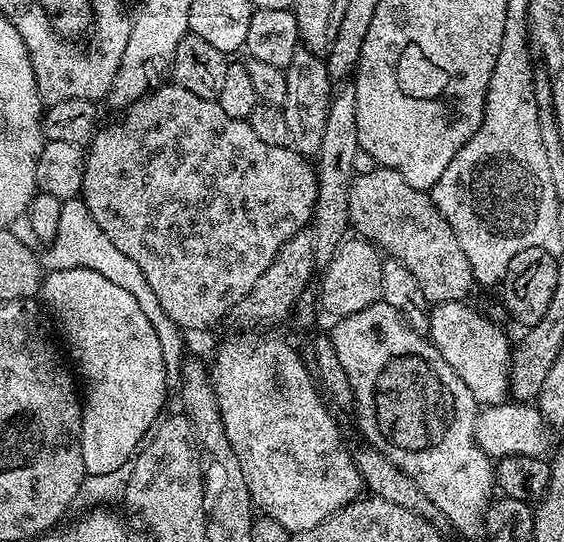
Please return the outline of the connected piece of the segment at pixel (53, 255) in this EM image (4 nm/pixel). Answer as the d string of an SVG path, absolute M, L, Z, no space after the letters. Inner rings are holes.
M81 197L67 199L60 209L60 229L56 229L56 237L49 244L50 247L45 252L41 252L40 258L42 266L47 272L59 271L60 269L92 269L101 275L107 275L120 289L128 289L136 301L140 301L140 309L144 309L144 317L148 317L148 322L152 324L152 329L156 329L156 337L160 340L160 353L164 356L164 369L166 370L166 386L174 389L179 386L181 367L184 356L187 354L184 332L182 328L164 313L160 301L156 301L156 293L152 293L152 285L148 285L148 277L140 273L140 265L132 261L132 257L127 257L121 249L116 249L112 245L112 240L104 234L104 229L96 225L92 219L92 213L88 213L88 205Z

